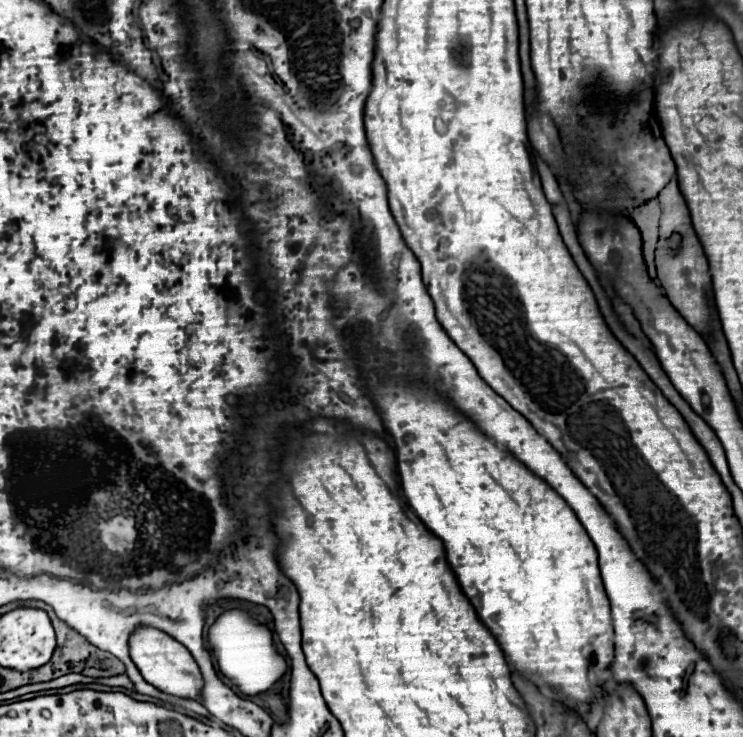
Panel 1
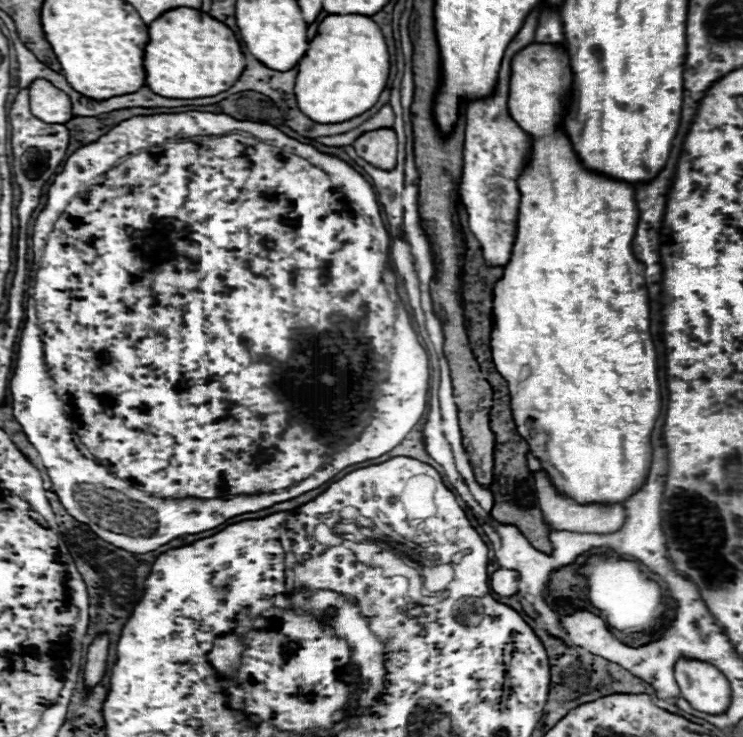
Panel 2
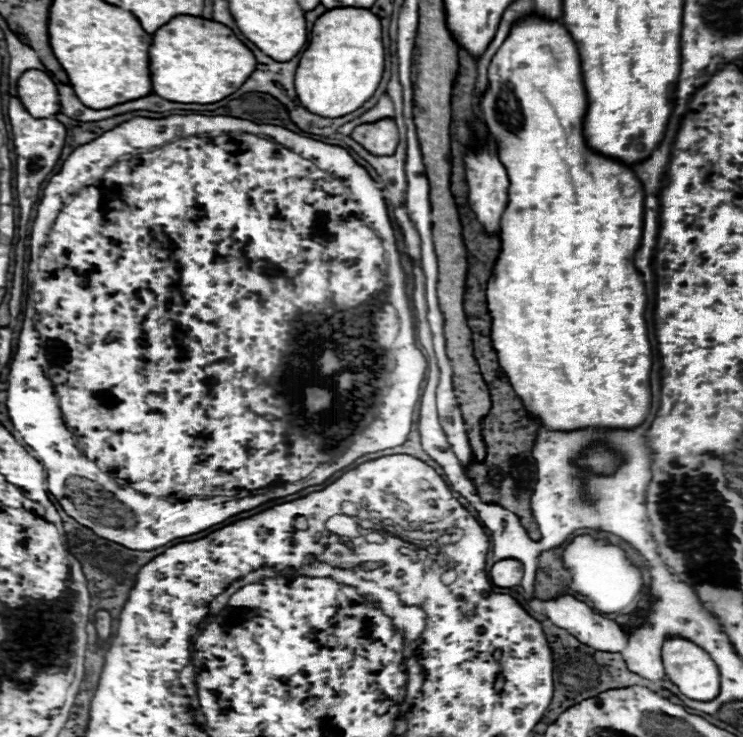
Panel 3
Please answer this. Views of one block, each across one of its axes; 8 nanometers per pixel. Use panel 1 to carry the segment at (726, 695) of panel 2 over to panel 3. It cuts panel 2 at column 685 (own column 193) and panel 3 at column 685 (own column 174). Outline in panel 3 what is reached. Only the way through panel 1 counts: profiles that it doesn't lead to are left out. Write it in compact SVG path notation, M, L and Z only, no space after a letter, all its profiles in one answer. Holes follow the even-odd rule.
M668 638L668 640L664 640L662 662L664 662L664 670L666 670L668 680L674 682L680 688L680 692L684 696L688 696L690 700L708 702L708 700L714 700L718 696L718 692L720 692L718 668L712 662L712 658L704 650L696 648L692 642L682 640L682 638Z

